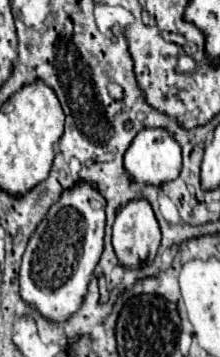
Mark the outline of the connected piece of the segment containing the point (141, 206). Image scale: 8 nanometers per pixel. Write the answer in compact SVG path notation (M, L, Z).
M145 198L125 204L113 224L113 248L125 266L141 266L155 258L161 230L153 206Z

